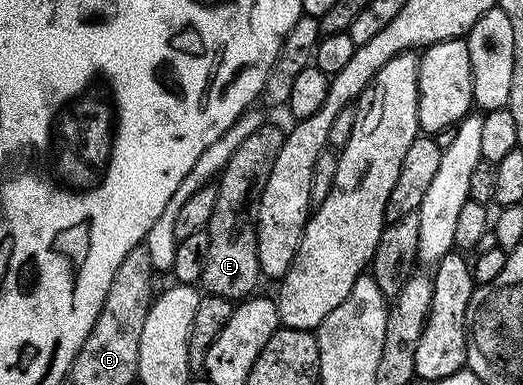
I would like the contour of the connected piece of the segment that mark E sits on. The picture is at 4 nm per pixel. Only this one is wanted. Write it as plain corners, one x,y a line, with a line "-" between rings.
261,122
260,127
234,149
230,161
218,176
214,214
206,228
210,250
206,253
206,265
199,281
207,294
239,301
251,296
262,283
256,244
256,204
266,185
266,177
270,177
270,169
274,169
274,157
278,157
278,149
282,149
285,134
283,126

